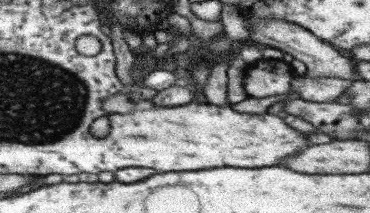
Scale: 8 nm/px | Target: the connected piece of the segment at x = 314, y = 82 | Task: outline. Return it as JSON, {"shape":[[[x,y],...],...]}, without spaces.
{"shape":[[[305,75],[292,77],[292,90],[306,102],[334,102],[350,87],[351,80],[343,78],[308,78]]]}

